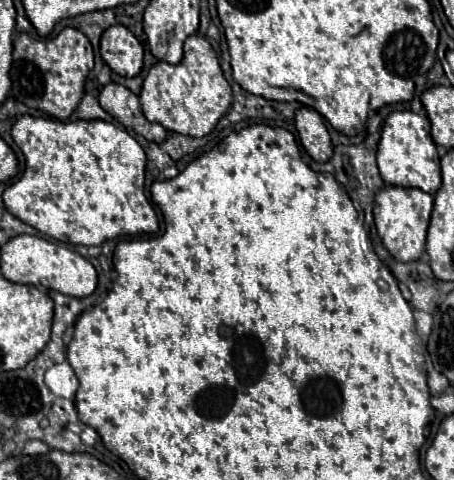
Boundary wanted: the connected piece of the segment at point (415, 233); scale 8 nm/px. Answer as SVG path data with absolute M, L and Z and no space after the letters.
M385 187L375 195L375 227L387 247L387 251L397 261L417 261L425 251L427 227L433 209L433 197L421 189L407 187Z

